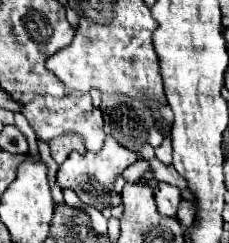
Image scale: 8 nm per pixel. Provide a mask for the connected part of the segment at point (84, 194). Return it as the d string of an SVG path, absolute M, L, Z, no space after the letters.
M110 135L106 137L104 141L104 147L98 151L98 153L92 153L92 151L86 151L84 155L78 153L78 151L72 151L68 155L68 159L58 167L58 173L56 173L56 183L60 187L70 187L84 205L90 205L90 207L96 207L98 211L104 209L104 207L114 207L114 205L120 205L120 197L114 193L112 189L112 183L116 179L116 175L120 175L128 165L132 165L134 161L138 159L136 153L120 147Z

